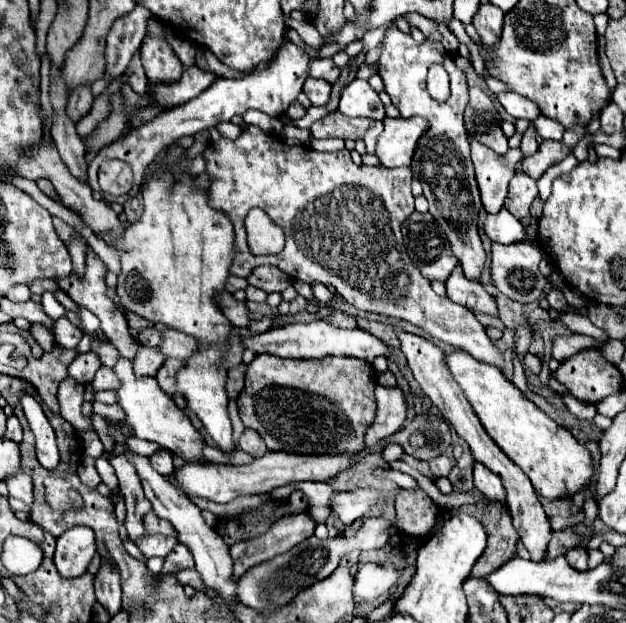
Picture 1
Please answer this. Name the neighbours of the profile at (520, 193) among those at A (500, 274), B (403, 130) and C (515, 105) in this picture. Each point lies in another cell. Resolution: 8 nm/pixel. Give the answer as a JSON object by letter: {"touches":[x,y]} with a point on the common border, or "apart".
{"A":"apart","B":"apart","C":"apart"}

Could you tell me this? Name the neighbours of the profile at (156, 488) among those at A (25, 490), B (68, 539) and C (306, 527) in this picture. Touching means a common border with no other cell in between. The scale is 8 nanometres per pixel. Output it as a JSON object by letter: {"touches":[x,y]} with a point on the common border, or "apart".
{"A":"apart","B":"apart","C":{"touches":[232,565]}}

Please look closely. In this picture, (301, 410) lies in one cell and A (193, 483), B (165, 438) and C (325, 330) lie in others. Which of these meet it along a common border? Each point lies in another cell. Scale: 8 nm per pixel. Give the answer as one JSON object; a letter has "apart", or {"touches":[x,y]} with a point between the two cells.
{"A":{"touches":[311,454]},"B":"apart","C":{"touches":[314,357]}}

